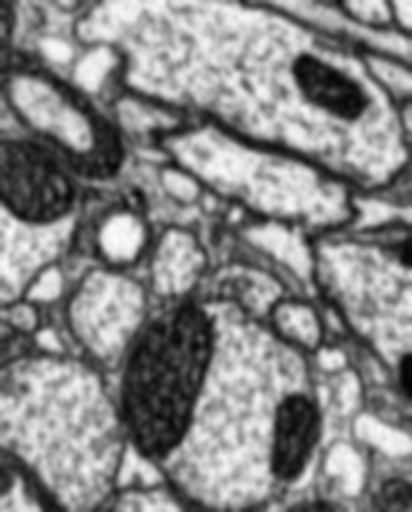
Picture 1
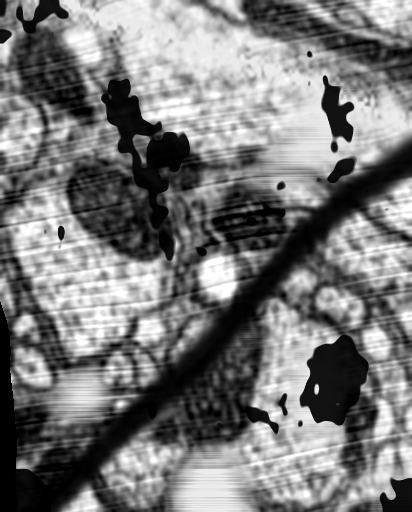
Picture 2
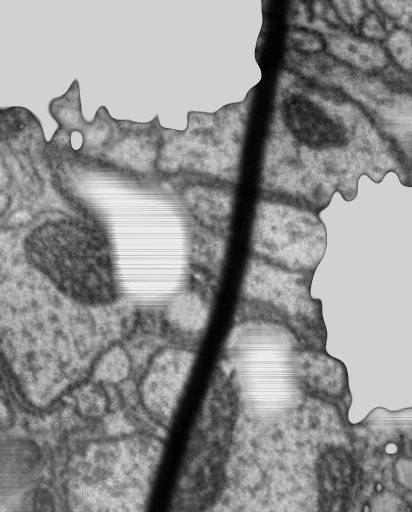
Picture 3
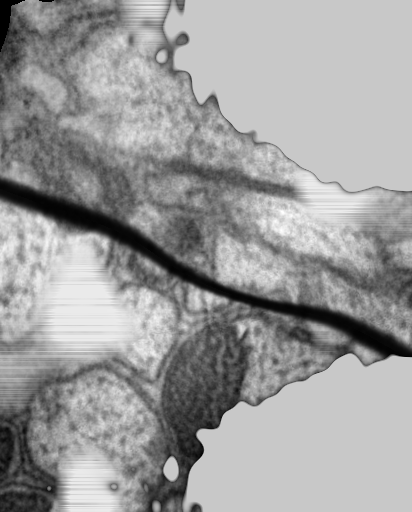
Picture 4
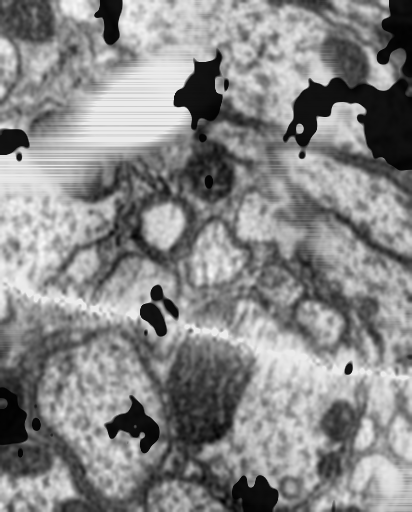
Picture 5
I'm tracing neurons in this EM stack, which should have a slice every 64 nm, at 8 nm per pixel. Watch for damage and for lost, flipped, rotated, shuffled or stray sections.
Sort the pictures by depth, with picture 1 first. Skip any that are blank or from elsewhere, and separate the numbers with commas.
1, 3, 4, 5, 2

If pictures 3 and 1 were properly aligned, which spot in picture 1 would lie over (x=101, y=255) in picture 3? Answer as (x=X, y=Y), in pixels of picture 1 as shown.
(x=48, y=175)

